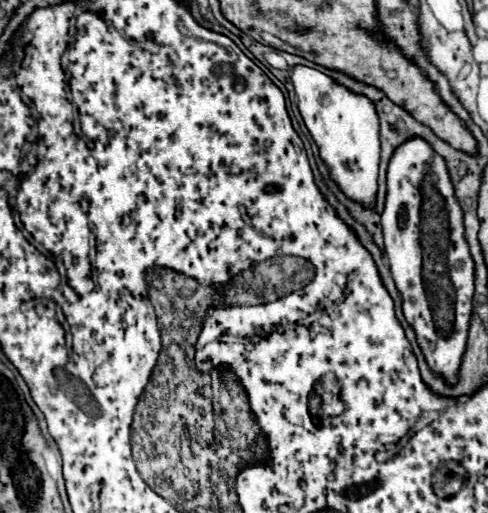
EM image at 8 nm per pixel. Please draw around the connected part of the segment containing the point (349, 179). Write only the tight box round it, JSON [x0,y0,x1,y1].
[290,65,380,207]

